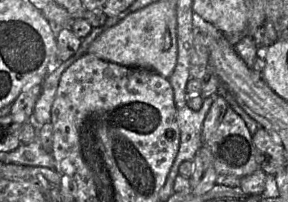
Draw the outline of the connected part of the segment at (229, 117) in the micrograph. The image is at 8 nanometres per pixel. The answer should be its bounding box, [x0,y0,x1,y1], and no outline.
[201,95,262,178]

